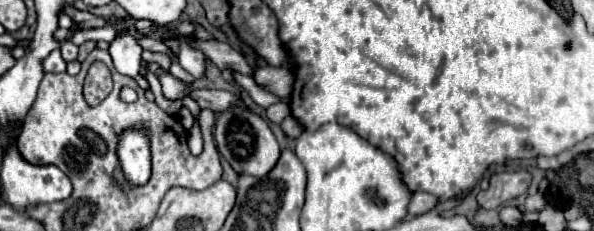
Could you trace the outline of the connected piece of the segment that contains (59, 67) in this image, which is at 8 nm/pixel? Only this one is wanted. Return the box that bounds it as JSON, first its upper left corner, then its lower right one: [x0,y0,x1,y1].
[43,48,67,73]

